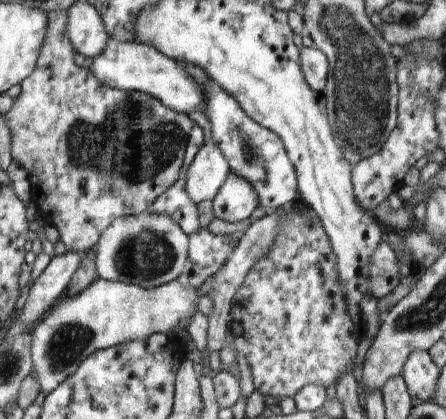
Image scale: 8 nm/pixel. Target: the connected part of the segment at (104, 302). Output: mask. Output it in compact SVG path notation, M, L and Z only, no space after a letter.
M96 276L96 278L90 283L88 288L82 290L78 294L67 296L64 295L63 298L60 298L54 306L49 310L46 316L42 317L36 326L30 331L31 332L31 363L32 363L32 372L31 374L36 379L36 382L39 386L39 391L42 394L50 394L60 383L63 383L69 376L72 376L76 372L76 369L88 358L90 355L94 354L96 351L104 350L115 345L124 344L130 340L141 341L146 339L148 336L154 333L162 333L167 335L169 332L172 332L172 328L183 320L186 316L189 316L191 321L191 316L195 315L197 310L197 289L192 287L182 287L181 283L177 280L172 281L151 289L145 289L138 285L126 284L120 281L107 281L106 279L101 279Z

